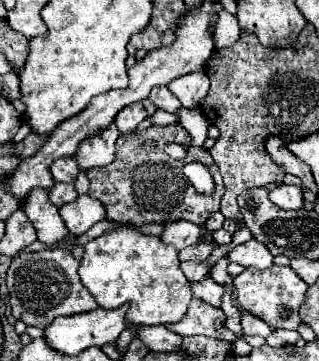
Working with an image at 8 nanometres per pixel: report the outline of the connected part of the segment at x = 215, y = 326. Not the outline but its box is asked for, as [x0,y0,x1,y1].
[167,298,237,342]

